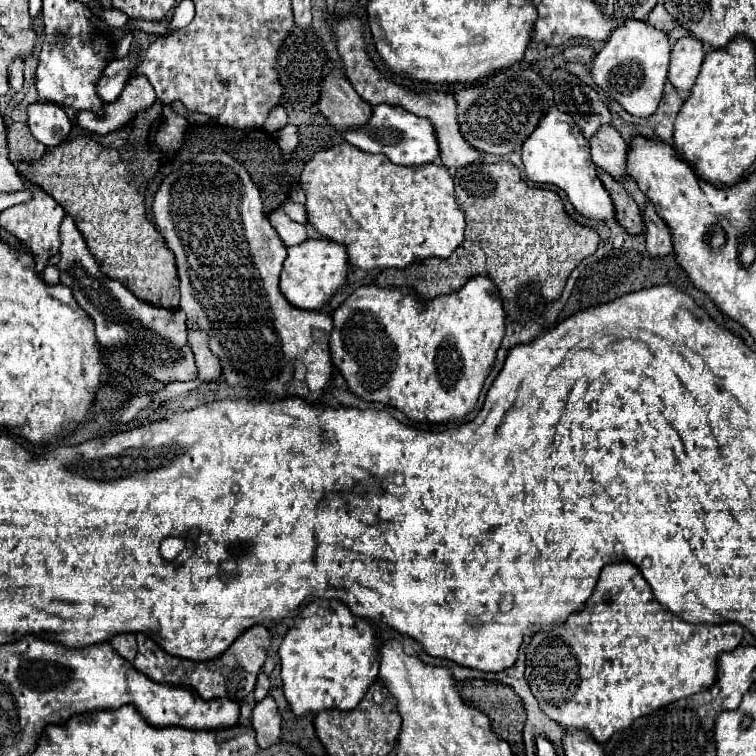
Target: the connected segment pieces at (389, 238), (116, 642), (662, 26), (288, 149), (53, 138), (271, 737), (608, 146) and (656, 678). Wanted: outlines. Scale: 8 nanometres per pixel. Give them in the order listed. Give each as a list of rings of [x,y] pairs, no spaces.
[[[350,143],[330,147],[316,153],[304,167],[300,187],[306,193],[308,223],[326,239],[346,245],[348,259],[354,267],[372,269],[404,269],[416,259],[448,257],[464,241],[464,213],[454,201],[454,183],[444,165],[398,167],[386,155],[370,155],[358,151]]]
[[[134,633],[116,635],[110,643],[112,643],[112,647],[114,647],[126,661],[132,661],[132,659],[134,659],[134,655],[136,655],[136,637],[134,637]]]
[[[658,1],[656,7],[650,11],[646,23],[652,25],[652,27],[656,27],[656,29],[660,29],[662,33],[668,33],[668,31],[670,31],[670,29],[668,29],[668,21],[670,21],[670,29],[674,29],[674,19],[672,19],[672,15],[668,15],[668,11],[666,11],[664,5],[662,5],[662,1]]]
[[[286,125],[278,133],[278,143],[284,149],[284,153],[292,153],[294,145],[298,145],[298,127],[296,125]]]
[[[40,101],[28,107],[28,125],[32,135],[46,147],[62,143],[72,129],[72,121],[60,105]]]
[[[270,695],[264,701],[256,703],[252,711],[252,727],[256,731],[260,749],[268,749],[280,741],[280,713]]]
[[[602,127],[590,141],[592,161],[610,173],[614,179],[626,177],[628,145],[614,127]]]
[[[622,561],[620,563],[610,563],[610,565],[606,565],[602,569],[602,573],[598,577],[598,583],[594,587],[594,593],[586,601],[584,609],[570,613],[566,623],[550,629],[550,631],[538,631],[530,639],[530,643],[526,647],[526,679],[530,683],[530,689],[532,689],[534,697],[540,703],[540,709],[552,721],[560,723],[562,727],[572,727],[572,729],[578,729],[578,731],[586,731],[588,729],[588,733],[598,743],[606,743],[610,739],[610,735],[614,735],[616,731],[622,731],[622,727],[630,727],[630,723],[634,723],[638,717],[648,715],[650,711],[654,711],[658,707],[664,707],[666,703],[674,703],[674,701],[678,701],[682,697],[690,697],[690,695],[708,691],[716,683],[716,669],[718,669],[720,653],[736,649],[740,645],[740,641],[742,641],[742,633],[744,633],[744,629],[738,623],[720,623],[720,625],[690,625],[690,623],[684,623],[682,619],[678,619],[670,611],[666,611],[662,605],[658,605],[658,601],[652,595],[650,585],[646,583],[646,579],[642,577],[642,573],[640,573],[640,569],[636,565],[626,563],[626,561],[624,563]]]

